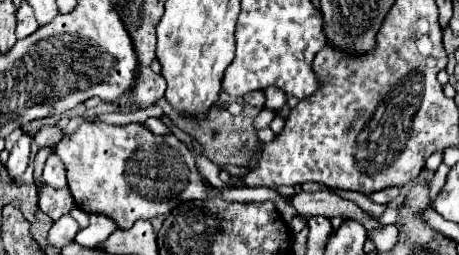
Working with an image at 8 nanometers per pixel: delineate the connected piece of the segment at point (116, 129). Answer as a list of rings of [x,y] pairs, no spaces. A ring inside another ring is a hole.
[[[84,122],[80,128],[58,142],[56,156],[64,162],[68,172],[68,188],[78,204],[80,210],[88,214],[104,214],[112,218],[118,228],[132,228],[136,220],[144,218],[150,220],[160,214],[170,214],[178,204],[190,200],[208,200],[210,196],[210,182],[200,174],[196,166],[196,158],[192,150],[178,138],[174,142],[172,136],[158,136],[152,134],[142,124],[128,124],[128,126],[114,126],[106,122]]]

